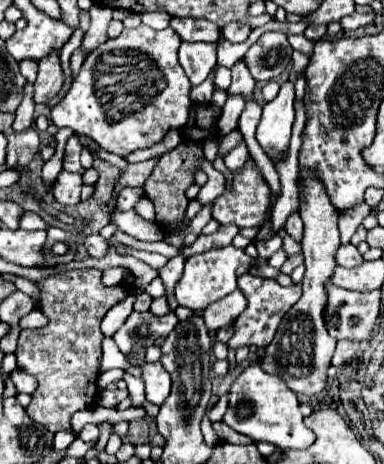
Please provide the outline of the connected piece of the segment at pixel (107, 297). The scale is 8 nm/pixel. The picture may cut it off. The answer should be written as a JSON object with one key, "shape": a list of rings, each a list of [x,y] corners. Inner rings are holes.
{"shape":[[[78,269],[68,273],[58,273],[54,277],[48,277],[40,283],[42,299],[40,299],[40,311],[48,317],[48,325],[42,329],[22,329],[16,349],[18,369],[34,375],[38,379],[38,389],[32,393],[32,401],[26,407],[28,417],[38,421],[42,427],[46,427],[50,433],[58,431],[72,431],[70,419],[76,411],[82,411],[86,407],[96,405],[98,401],[98,373],[100,373],[100,361],[102,361],[102,349],[100,341],[104,339],[100,331],[100,321],[106,315],[110,307],[124,301],[134,289],[126,283],[118,283],[112,287],[102,285],[102,271],[100,269]]]}

